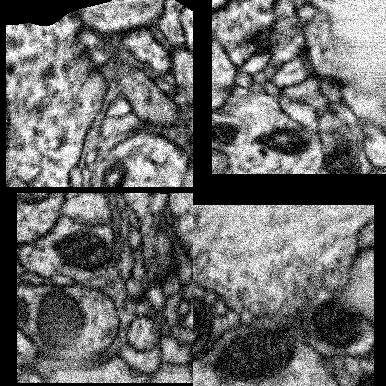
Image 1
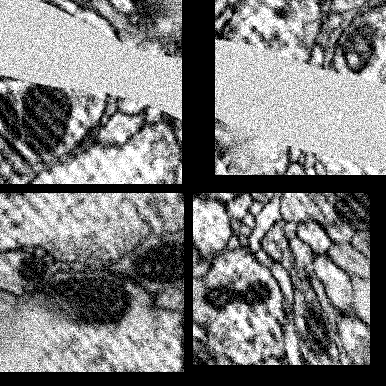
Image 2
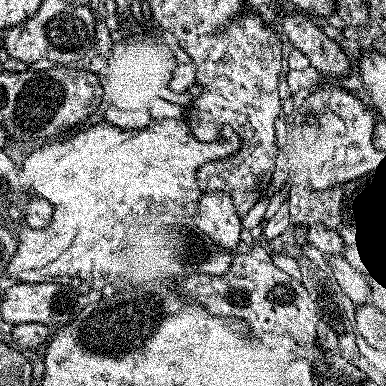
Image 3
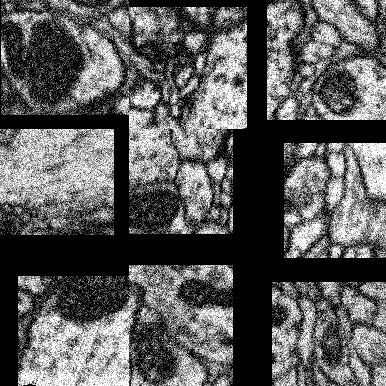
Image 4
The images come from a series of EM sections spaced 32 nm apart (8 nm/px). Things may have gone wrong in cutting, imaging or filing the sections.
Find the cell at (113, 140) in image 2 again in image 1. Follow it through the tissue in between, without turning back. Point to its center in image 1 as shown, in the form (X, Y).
(147, 362)

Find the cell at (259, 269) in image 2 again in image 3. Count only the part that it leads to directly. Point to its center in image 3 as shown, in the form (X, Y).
(280, 313)

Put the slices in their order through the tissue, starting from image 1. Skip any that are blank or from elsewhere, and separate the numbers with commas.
1, 3, 2, 4

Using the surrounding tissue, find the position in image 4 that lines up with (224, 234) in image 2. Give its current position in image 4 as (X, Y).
(206, 198)

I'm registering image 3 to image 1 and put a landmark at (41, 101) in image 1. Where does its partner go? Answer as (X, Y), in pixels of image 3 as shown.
(225, 54)

